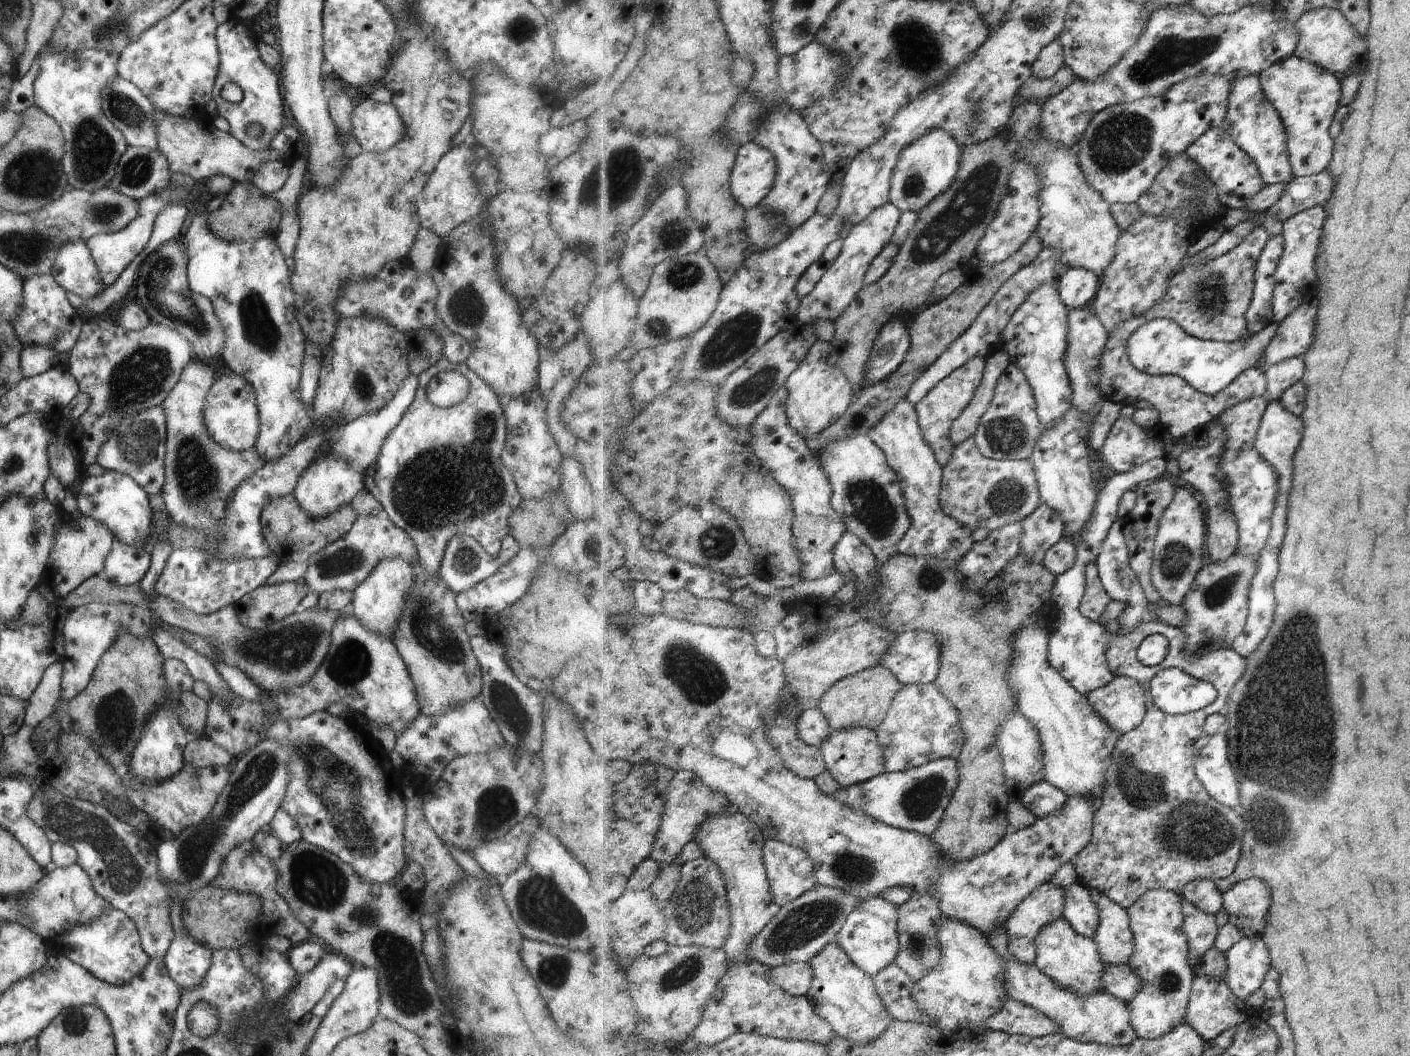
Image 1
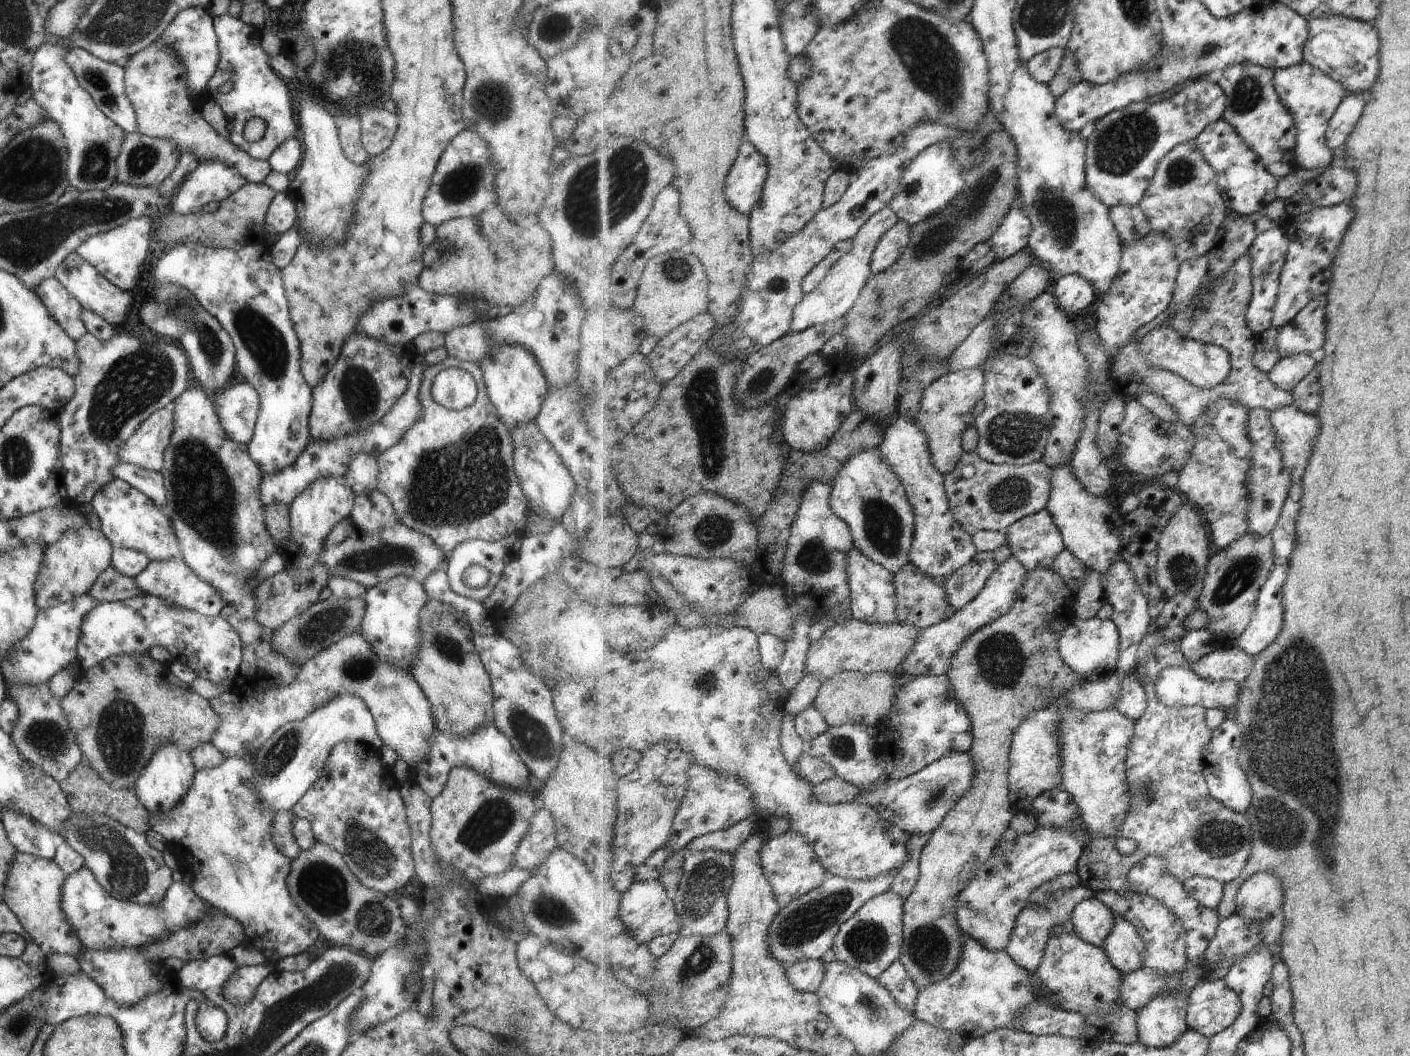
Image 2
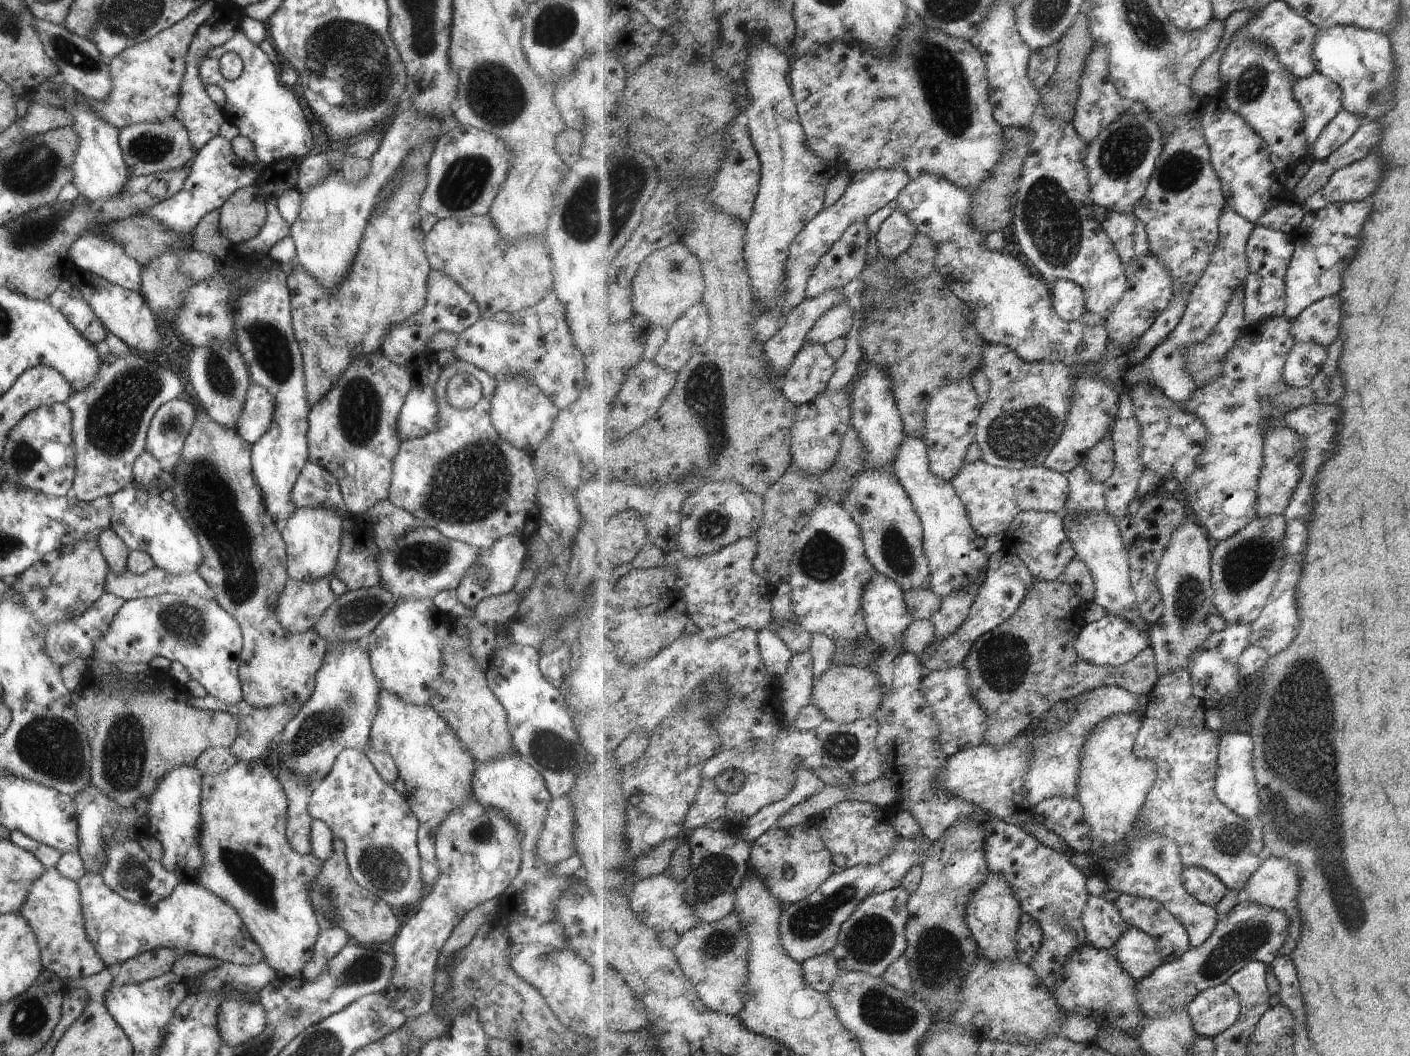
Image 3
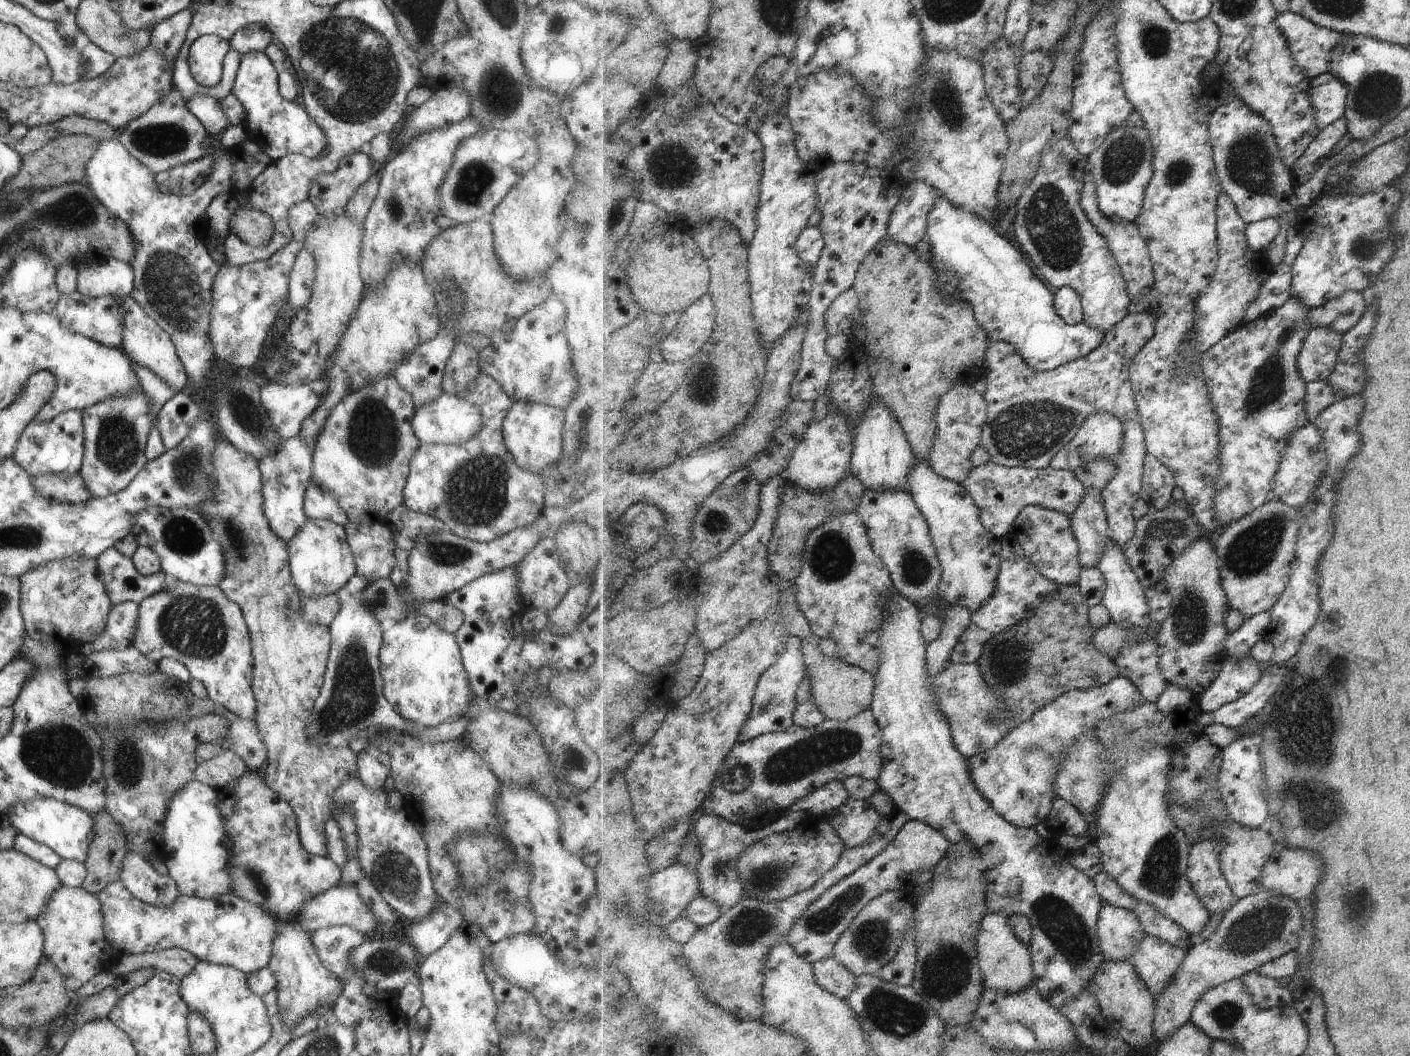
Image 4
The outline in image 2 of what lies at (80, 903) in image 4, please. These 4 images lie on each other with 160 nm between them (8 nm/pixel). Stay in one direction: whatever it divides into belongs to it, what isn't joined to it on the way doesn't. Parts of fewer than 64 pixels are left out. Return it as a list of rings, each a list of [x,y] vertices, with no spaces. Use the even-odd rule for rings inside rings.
[[[17,852],[6,874],[2,902],[9,907],[25,932],[46,956],[63,953],[75,957],[82,949],[82,944],[73,934],[61,910],[61,885],[65,877],[66,874],[55,861]]]

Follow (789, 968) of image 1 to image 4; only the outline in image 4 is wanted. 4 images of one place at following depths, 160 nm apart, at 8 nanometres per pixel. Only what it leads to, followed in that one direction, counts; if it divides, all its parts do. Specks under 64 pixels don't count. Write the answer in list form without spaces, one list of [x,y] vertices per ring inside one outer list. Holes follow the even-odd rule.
[[[834,956],[812,963],[812,965],[816,981],[821,988],[828,990],[833,995],[847,999],[854,990],[857,990],[857,977]]]

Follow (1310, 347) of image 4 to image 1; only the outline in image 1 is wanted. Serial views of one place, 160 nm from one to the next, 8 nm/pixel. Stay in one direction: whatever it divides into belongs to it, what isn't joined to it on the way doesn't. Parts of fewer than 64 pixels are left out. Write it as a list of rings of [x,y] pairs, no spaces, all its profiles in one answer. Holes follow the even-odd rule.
[[[1293,357],[1274,365],[1267,365],[1265,374],[1268,380],[1268,391],[1274,400],[1280,399],[1286,390],[1303,380],[1305,372],[1307,370],[1302,357]]]

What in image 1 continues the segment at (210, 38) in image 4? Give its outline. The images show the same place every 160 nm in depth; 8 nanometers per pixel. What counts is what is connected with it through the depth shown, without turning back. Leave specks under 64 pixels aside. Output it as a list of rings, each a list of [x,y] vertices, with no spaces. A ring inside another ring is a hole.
[[[229,18],[218,24],[215,31],[216,45],[218,48],[219,68],[214,78],[210,98],[216,102],[216,112],[228,122],[228,133],[241,144],[254,151],[265,151],[271,148],[272,138],[281,130],[283,124],[283,102],[279,94],[279,80],[273,73],[272,67],[265,64],[259,56],[253,32],[243,20]],[[225,82],[234,82],[242,90],[242,100],[230,103],[222,100],[219,91]],[[257,122],[261,126],[259,138],[249,138],[245,134],[245,124]]]

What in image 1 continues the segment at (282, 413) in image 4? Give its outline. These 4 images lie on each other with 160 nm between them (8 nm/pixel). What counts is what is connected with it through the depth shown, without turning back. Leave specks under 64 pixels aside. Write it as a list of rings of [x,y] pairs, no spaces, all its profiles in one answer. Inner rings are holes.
[[[235,373],[223,374],[211,383],[202,408],[204,427],[221,448],[240,451],[253,447],[259,428],[255,391]]]

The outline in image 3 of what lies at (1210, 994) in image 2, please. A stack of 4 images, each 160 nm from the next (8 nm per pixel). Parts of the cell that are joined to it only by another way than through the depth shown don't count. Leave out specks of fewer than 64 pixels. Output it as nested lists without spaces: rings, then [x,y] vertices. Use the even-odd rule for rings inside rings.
[[[1227,982],[1202,992],[1187,1012],[1199,1035],[1215,1039],[1240,1019],[1242,1004],[1236,989]]]

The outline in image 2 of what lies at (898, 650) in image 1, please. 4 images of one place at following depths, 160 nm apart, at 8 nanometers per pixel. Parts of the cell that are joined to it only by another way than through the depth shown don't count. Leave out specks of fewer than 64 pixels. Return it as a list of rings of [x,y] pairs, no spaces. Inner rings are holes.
[[[1015,555],[998,564],[997,570],[993,572],[985,588],[973,602],[970,602],[962,611],[953,614],[951,618],[921,631],[913,652],[901,664],[900,671],[913,674],[916,677],[947,675],[952,667],[952,658],[957,654],[961,645],[984,626],[1009,614],[1013,605],[1019,602],[1028,571]]]

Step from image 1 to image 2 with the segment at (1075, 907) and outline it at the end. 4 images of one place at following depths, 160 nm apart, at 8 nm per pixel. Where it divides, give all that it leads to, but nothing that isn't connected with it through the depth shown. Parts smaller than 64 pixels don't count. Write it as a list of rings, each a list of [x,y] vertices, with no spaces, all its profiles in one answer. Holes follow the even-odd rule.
[[[1093,897],[1076,906],[1070,927],[1083,940],[1101,948],[1113,930],[1116,921],[1114,914],[1099,898]]]

